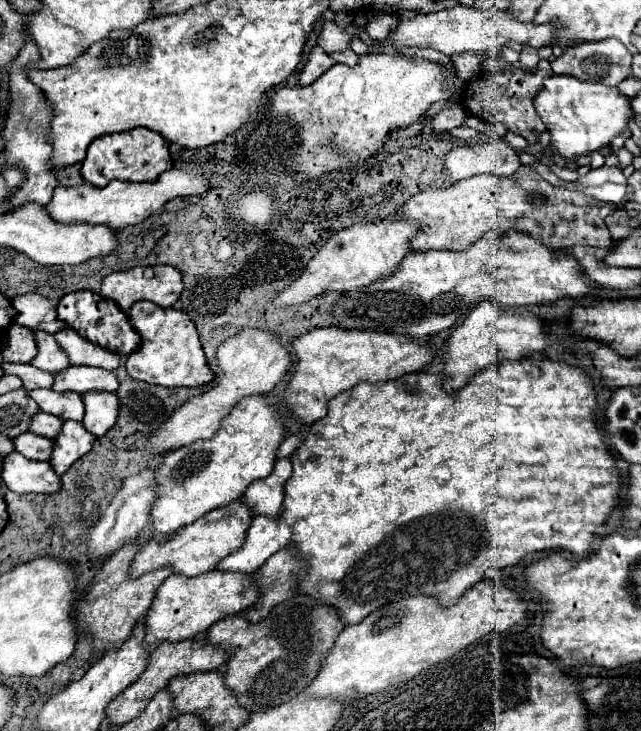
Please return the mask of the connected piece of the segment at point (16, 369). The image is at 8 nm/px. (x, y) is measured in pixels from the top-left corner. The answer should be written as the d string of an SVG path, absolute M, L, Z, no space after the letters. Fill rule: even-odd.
M2 364L6 374L16 374L22 378L26 390L34 388L50 388L54 384L54 374L34 368L32 364Z

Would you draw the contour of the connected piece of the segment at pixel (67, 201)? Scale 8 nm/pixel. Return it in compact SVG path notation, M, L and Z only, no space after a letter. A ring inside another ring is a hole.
M170 168L158 176L154 182L120 182L112 180L104 188L96 188L90 184L74 186L74 188L64 188L58 186L54 190L54 196L48 204L50 216L54 220L60 220L64 224L74 224L74 222L92 222L92 224L104 224L112 230L126 228L126 226L136 226L148 216L152 216L156 210L160 210L168 200L176 196L192 196L192 194L206 194L212 188L212 178L202 176L202 174L190 174L178 168Z

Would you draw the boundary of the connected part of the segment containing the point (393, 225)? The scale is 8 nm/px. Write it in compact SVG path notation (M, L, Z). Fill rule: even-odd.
M378 220L378 222L360 222L336 232L308 262L302 276L294 280L284 292L278 294L274 304L286 308L308 302L310 298L330 290L336 292L356 290L380 280L382 276L388 278L398 270L398 264L412 250L410 240L418 234L418 230L420 222L414 220Z

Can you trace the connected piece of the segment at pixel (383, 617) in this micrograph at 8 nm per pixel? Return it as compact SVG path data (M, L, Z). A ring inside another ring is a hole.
M482 580L478 582L468 594L464 594L458 604L454 606L440 606L440 600L436 596L428 596L428 594L418 594L418 596L410 596L392 604L386 604L378 610L374 610L372 614L368 614L362 622L354 624L354 626L346 626L332 652L328 654L324 666L320 668L316 680L312 680L312 684L306 688L308 696L320 696L320 698L334 698L334 696L354 696L354 690L358 694L372 694L372 692L380 692L384 688L390 686L398 686L402 682L412 680L414 676L418 676L422 670L426 670L432 664L438 664L446 658L452 658L456 652L460 652L462 648L474 644L476 640L480 640L482 636L490 634L490 632L504 632L512 628L514 624L522 622L528 614L528 604L510 588L506 586L498 586L494 580Z

